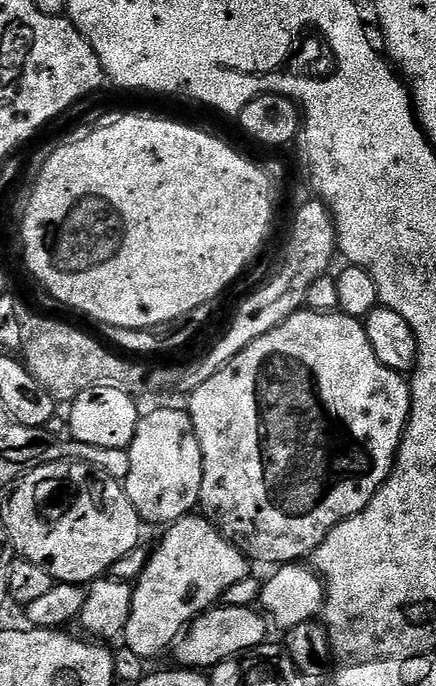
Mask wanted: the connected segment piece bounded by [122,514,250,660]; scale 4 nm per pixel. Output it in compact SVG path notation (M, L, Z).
M189 514L174 524L167 525L160 545L152 548L152 556L146 562L146 570L134 582L130 618L124 627L122 644L125 644L136 656L152 660L164 651L171 649L188 625L198 616L203 616L223 597L230 586L242 582L250 575L250 564L244 553L238 551L228 539L219 532L212 521L200 514Z

